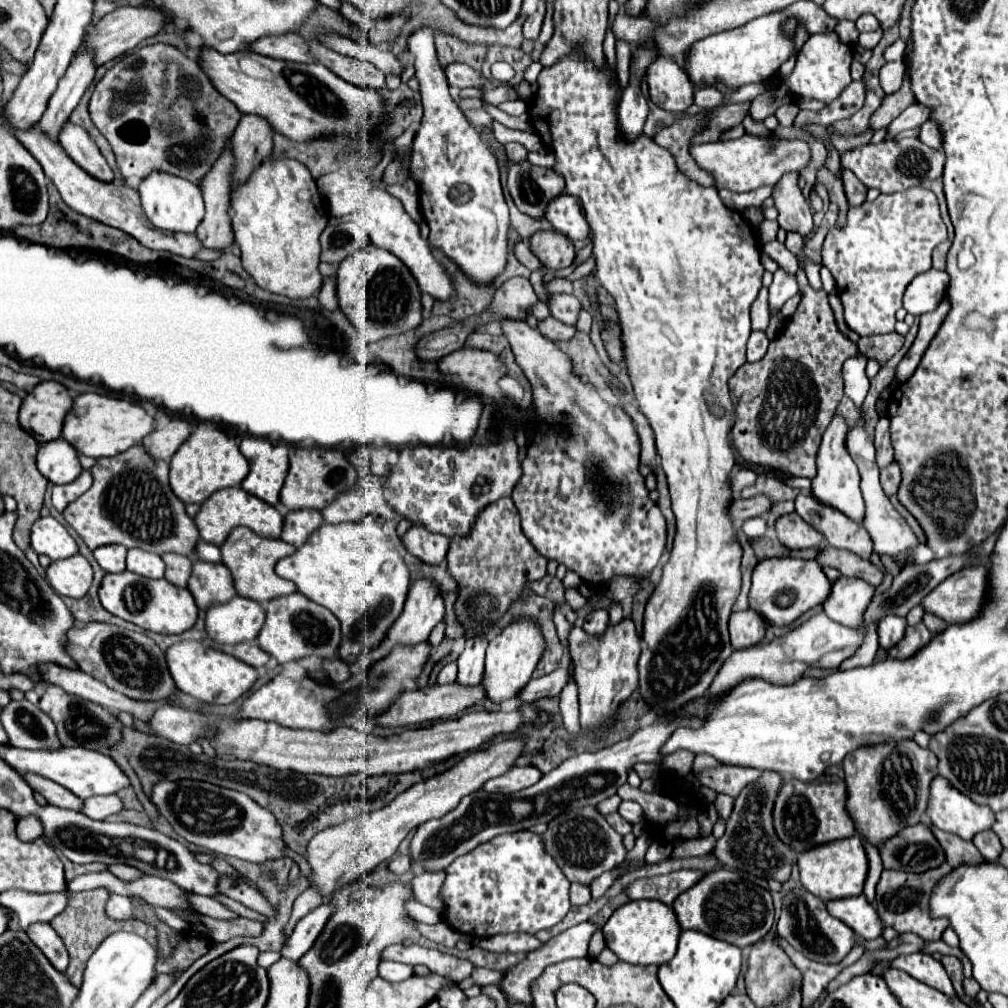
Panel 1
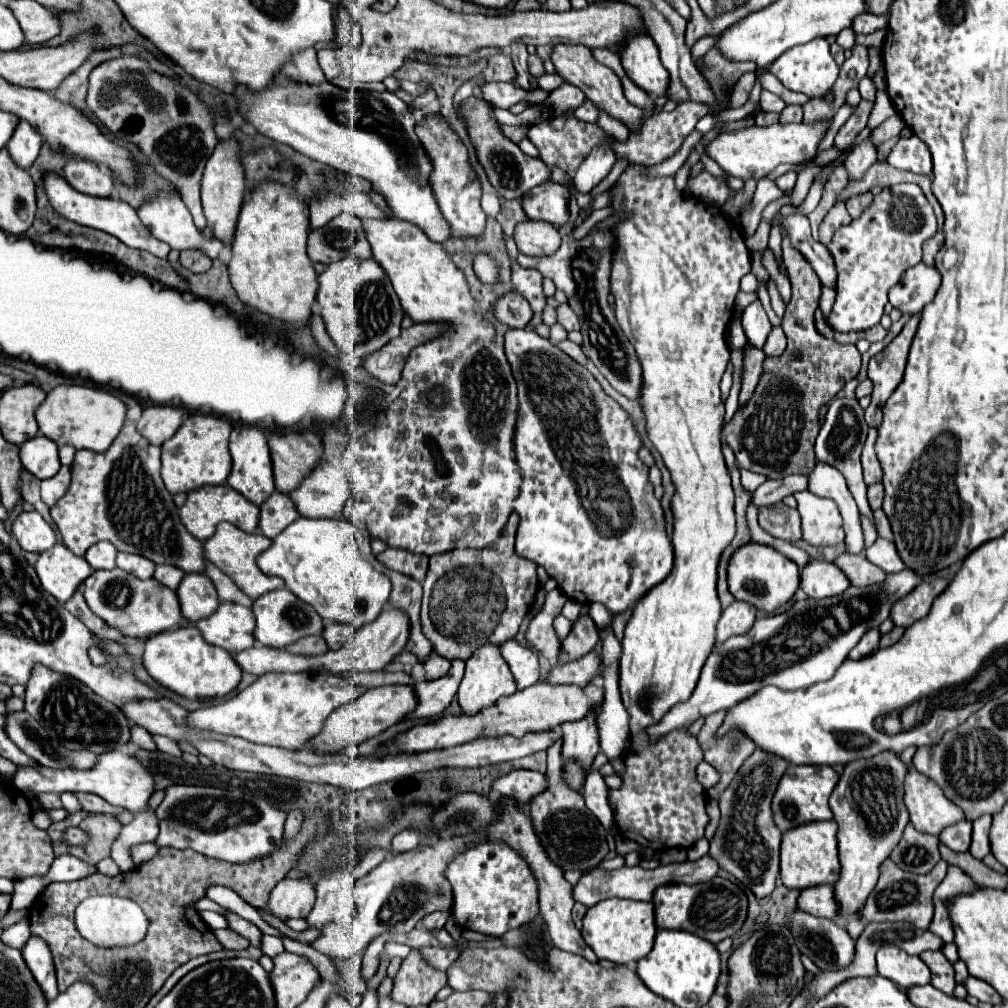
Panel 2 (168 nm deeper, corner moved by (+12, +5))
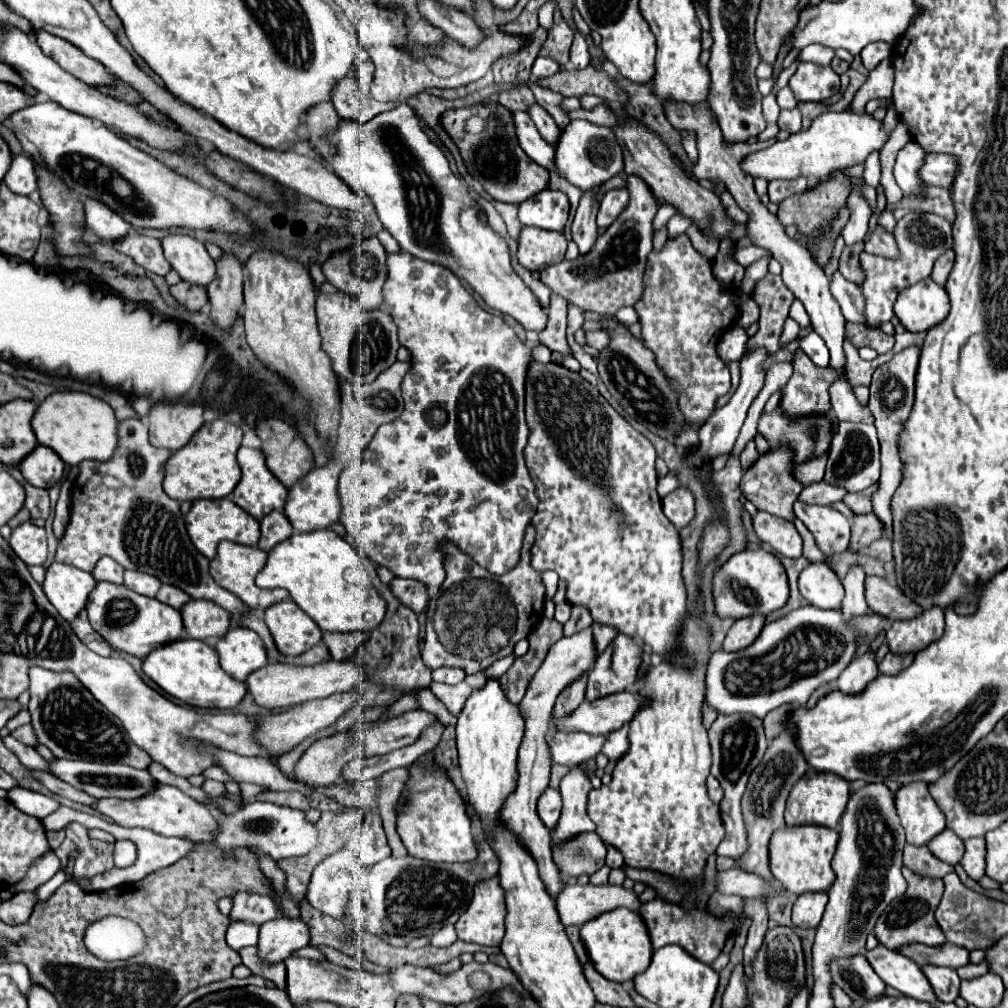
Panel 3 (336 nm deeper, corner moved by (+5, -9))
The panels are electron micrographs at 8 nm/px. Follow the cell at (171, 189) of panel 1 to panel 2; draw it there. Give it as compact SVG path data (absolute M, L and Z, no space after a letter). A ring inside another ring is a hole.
M169 194L159 196L157 200L151 200L151 202L143 204L137 214L139 214L141 222L151 230L151 234L153 234L157 240L163 240L165 244L169 244L171 248L175 248L175 250L179 250L179 252L183 252L183 250L199 250L199 252L203 252L205 256L209 256L211 260L215 260L215 258L225 259L226 264L228 264L231 259L231 248L223 246L219 240L213 240L213 238L209 238L209 236L203 236L203 234L195 228L193 218L191 218L191 212L187 210L187 206L183 204L181 198L175 198L175 196L169 196Z

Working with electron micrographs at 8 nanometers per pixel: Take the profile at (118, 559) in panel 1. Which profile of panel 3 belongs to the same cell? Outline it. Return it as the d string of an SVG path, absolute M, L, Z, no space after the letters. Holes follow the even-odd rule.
M104 556L104 558L100 558L98 560L98 564L96 564L96 568L92 570L92 576L98 580L98 582L114 582L114 584L122 584L122 574L124 574L124 568L116 562L116 560L112 560L112 558L108 558L108 556Z

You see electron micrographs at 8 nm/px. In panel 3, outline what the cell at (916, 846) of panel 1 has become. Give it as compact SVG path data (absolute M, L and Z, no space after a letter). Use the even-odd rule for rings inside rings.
M904 846L904 866L910 868L914 874L926 876L926 878L944 878L948 872L954 870L952 864L946 864L928 850L928 846Z

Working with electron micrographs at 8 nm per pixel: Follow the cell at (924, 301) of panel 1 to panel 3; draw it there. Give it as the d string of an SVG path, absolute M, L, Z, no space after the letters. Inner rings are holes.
M924 278L918 284L902 290L894 304L900 324L910 332L930 330L948 316L948 310L948 294L932 278Z

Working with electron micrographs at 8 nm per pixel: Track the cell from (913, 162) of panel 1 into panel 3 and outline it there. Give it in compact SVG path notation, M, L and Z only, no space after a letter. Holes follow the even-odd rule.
M926 154L924 166L920 168L920 178L930 186L950 188L956 174L956 158L948 154Z

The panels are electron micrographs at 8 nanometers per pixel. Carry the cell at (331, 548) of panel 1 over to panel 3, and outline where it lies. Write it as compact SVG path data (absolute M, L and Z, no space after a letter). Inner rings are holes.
M334 530L292 534L268 552L268 562L256 576L260 588L286 588L290 598L324 632L372 632L386 614L386 600L372 586L358 550Z

